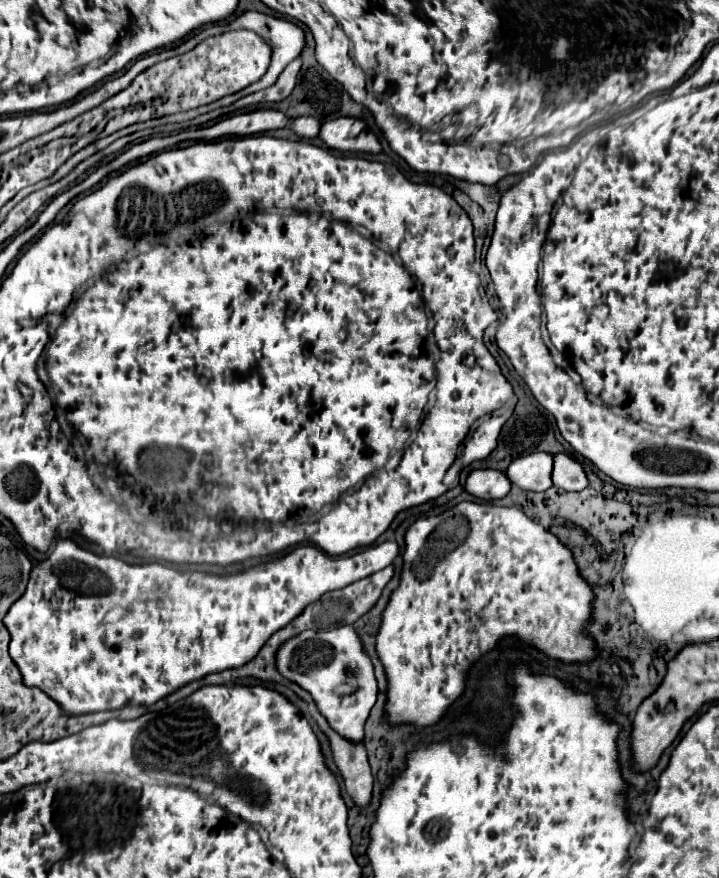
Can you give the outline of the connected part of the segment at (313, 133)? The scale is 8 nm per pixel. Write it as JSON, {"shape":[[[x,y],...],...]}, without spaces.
{"shape":[[[302,116],[302,118],[296,118],[290,120],[290,128],[302,140],[310,140],[310,138],[316,138],[320,134],[320,126],[318,126],[318,120],[312,120],[310,116]]]}

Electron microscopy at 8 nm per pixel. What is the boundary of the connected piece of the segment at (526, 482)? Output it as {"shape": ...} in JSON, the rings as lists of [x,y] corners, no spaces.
{"shape":[[[534,452],[518,456],[506,470],[512,484],[532,492],[544,492],[552,486],[552,456],[546,452]]]}

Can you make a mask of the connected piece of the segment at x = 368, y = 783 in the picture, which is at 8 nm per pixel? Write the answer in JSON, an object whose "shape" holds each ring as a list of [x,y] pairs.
{"shape":[[[316,706],[310,708],[310,716],[316,720],[320,730],[330,738],[334,760],[340,768],[348,794],[354,798],[356,804],[366,806],[372,796],[372,774],[370,774],[370,764],[368,764],[368,754],[364,744],[352,742],[340,736],[336,730],[332,730]]]}

